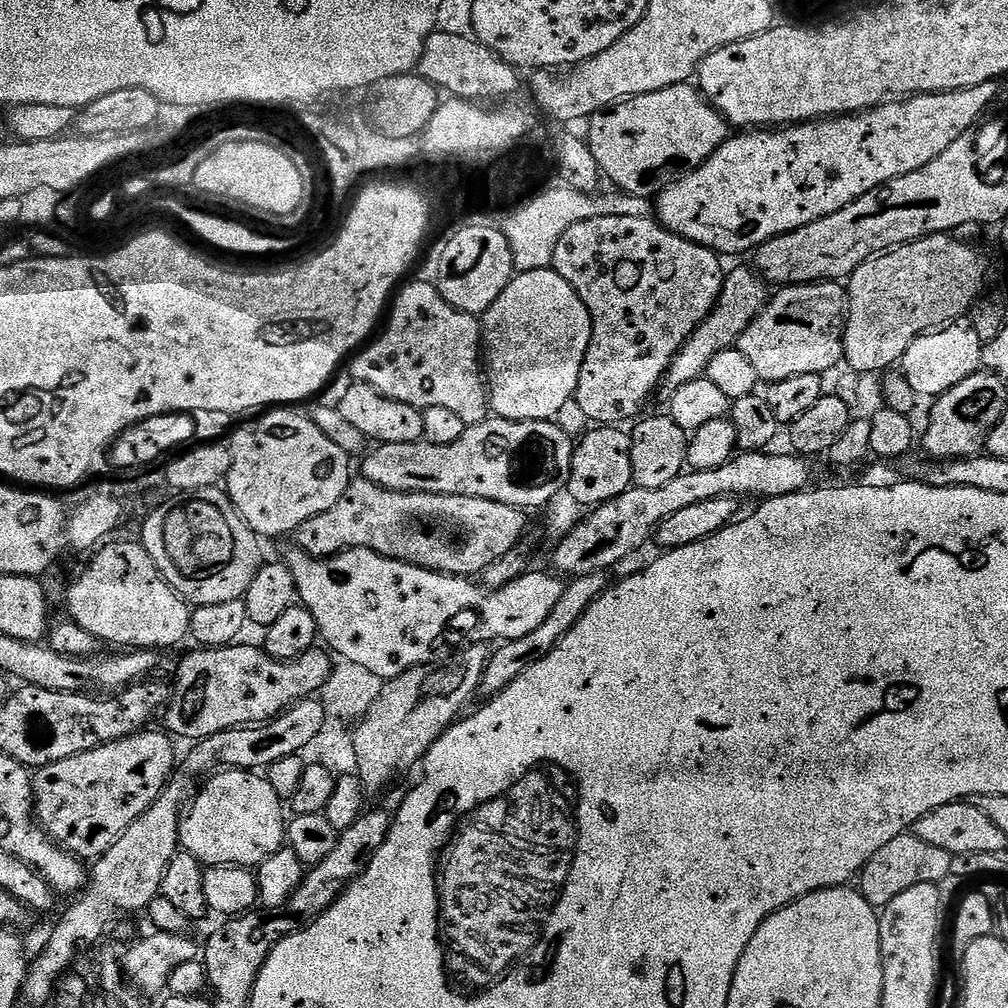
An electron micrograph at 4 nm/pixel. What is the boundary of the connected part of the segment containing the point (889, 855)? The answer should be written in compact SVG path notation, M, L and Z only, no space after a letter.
M905 834L894 838L894 842L886 842L870 862L861 870L858 877L858 891L870 902L870 906L883 910L898 894L910 890L910 886L919 884L945 883L947 876L953 875L953 856L946 850L938 850L938 846L930 846L930 842L922 842L915 834Z

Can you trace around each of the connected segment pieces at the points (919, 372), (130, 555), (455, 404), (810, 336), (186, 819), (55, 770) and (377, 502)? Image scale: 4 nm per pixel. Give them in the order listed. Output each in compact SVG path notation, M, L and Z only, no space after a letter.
M961 318L933 331L923 332L917 340L910 342L910 350L906 350L902 361L902 371L906 382L914 386L917 397L935 398L981 371L981 358L982 342L978 338L978 330L974 330L971 319Z
M124 540L121 544L108 542L95 553L96 557L80 572L80 577L68 588L68 612L71 623L82 626L82 630L90 630L97 642L104 640L108 646L119 646L124 650L147 648L161 650L172 648L190 636L190 618L192 608L184 597L179 596L166 582L166 578L158 570L154 558L144 548L143 543Z
M416 280L407 284L391 301L384 333L351 357L351 379L378 390L386 398L394 398L394 402L406 402L406 406L421 410L442 406L458 414L466 426L481 424L490 416L486 376L482 371L481 321L450 306L435 283Z
M840 282L789 284L771 297L764 309L746 326L738 347L761 381L773 384L794 374L828 374L844 359L846 288Z
M221 770L209 775L199 785L186 815L181 819L180 847L194 858L198 858L205 866L234 864L237 868L255 869L279 848L285 847L286 815L284 816L284 808L280 804L283 804L282 798L274 790L274 786L270 786L267 778L255 771Z
M145 730L136 732L121 740L98 746L94 750L86 750L77 756L62 758L62 762L54 762L45 768L35 769L32 777L32 795L36 797L36 819L40 827L66 851L79 856L85 862L100 859L122 834L126 834L126 826L134 822L150 805L160 797L172 773L178 764L178 752L173 737L167 731L152 732Z
M356 478L349 484L346 494L342 494L342 498L338 498L338 502L334 502L326 514L318 514L318 518L302 522L294 534L294 540L299 551L311 556L327 558L351 548L369 548L383 556L405 560L407 564L417 564L420 568L429 568L432 572L476 578L486 570L486 566L490 566L490 562L494 562L494 558L502 558L506 550L510 550L522 539L526 531L524 516L521 509L506 506L497 500L439 496L425 492L391 492L369 480Z

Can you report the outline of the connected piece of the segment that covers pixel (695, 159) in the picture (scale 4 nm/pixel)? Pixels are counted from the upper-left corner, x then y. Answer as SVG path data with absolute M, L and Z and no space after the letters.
M688 82L675 84L666 90L654 90L654 94L638 94L628 100L617 100L603 112L595 112L587 124L586 143L601 173L607 179L609 176L619 191L649 198L655 197L669 183L668 167L691 170L706 163L730 135L730 125L724 115L704 97L699 87Z

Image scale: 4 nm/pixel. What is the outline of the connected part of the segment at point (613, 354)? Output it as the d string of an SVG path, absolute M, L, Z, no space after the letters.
M599 216L570 226L570 230L566 230L566 234L562 234L562 238L558 238L558 246L554 246L551 269L562 278L566 278L566 282L570 282L570 286L574 286L578 298L582 298L582 302L592 319L590 346L586 350L586 358L582 362L582 370L578 374L578 386L574 397L575 407L580 407L581 414L586 419L592 420L588 422L596 426L620 426L625 423L623 420L635 421L645 411L645 409L643 410L644 403L651 398L655 388L661 387L663 378L668 373L668 368L672 365L672 359L676 357L678 350L682 350L682 346L694 334L694 330L698 330L702 321L712 313L718 302L726 275L726 268L720 265L720 260L721 257L711 248L704 248L701 244L695 244L670 230L666 230L652 218Z

